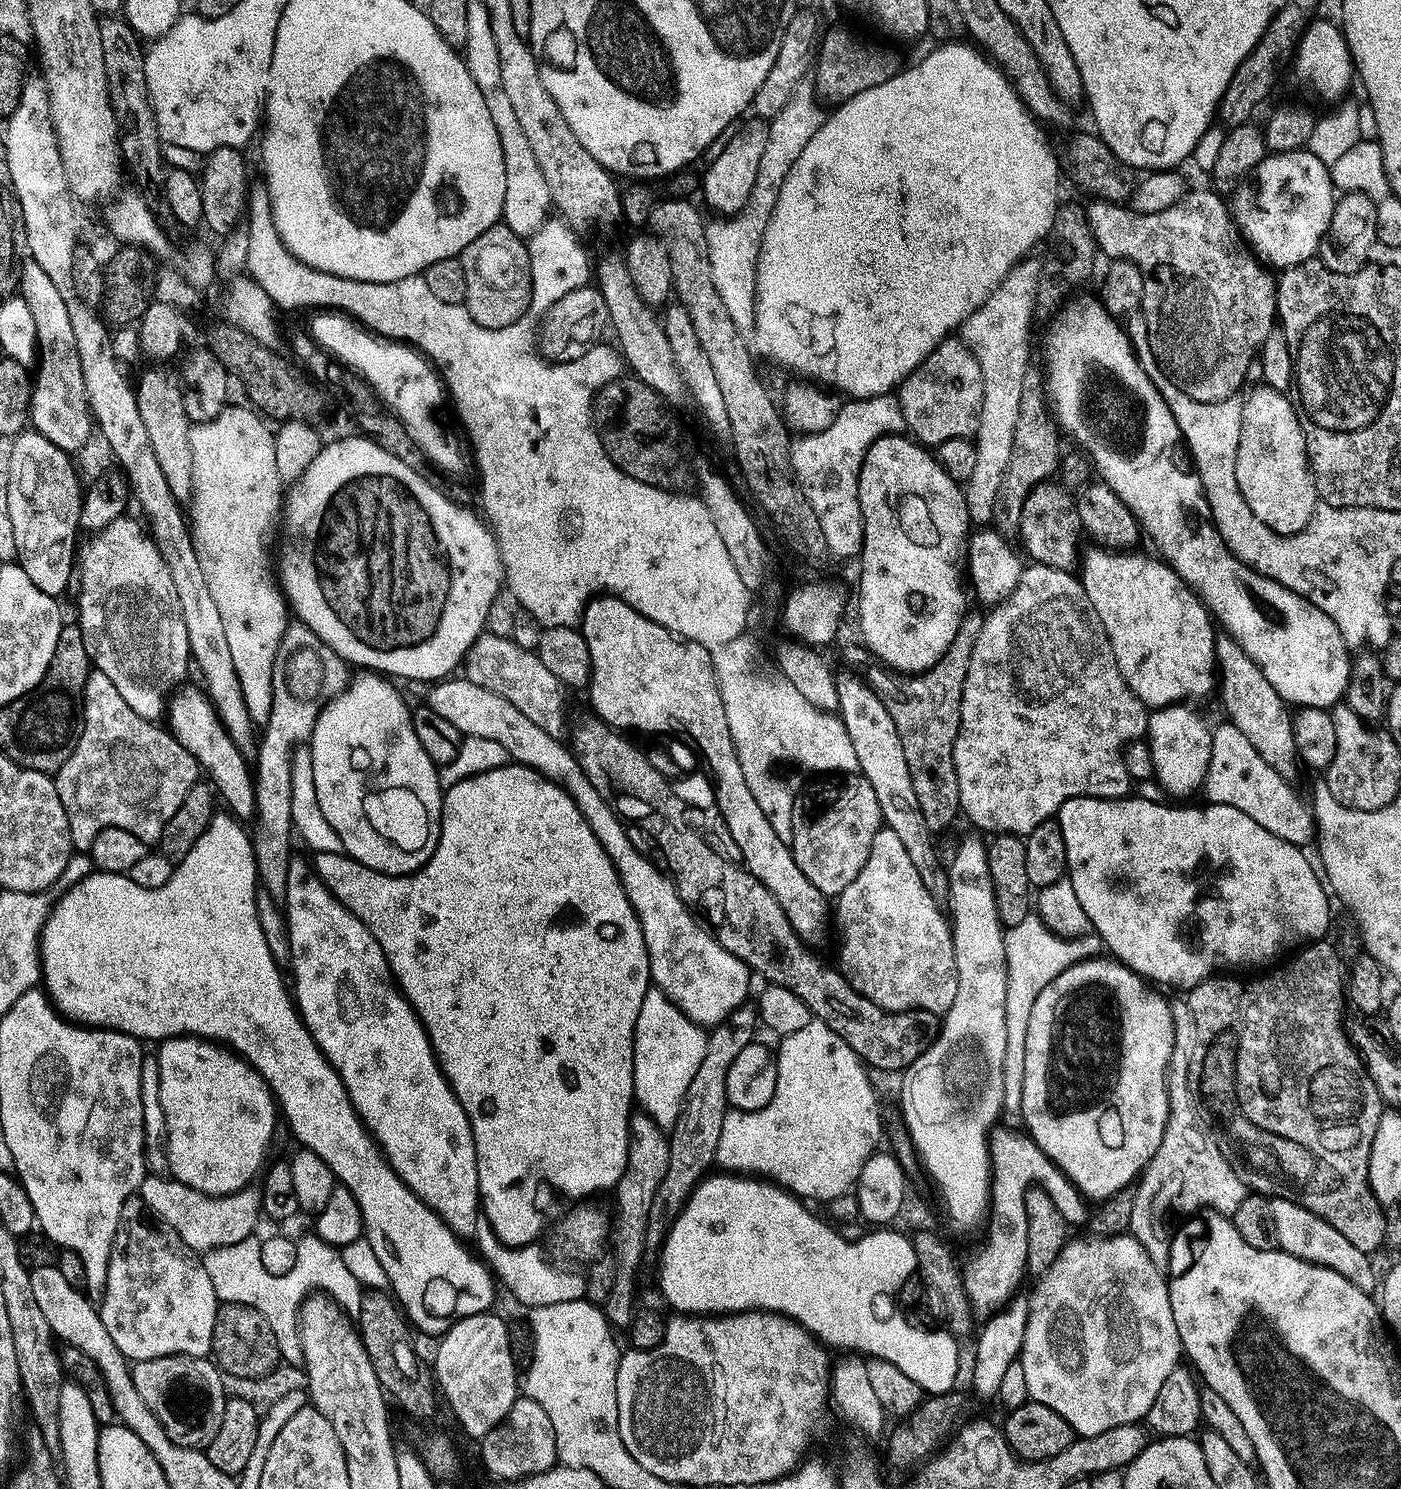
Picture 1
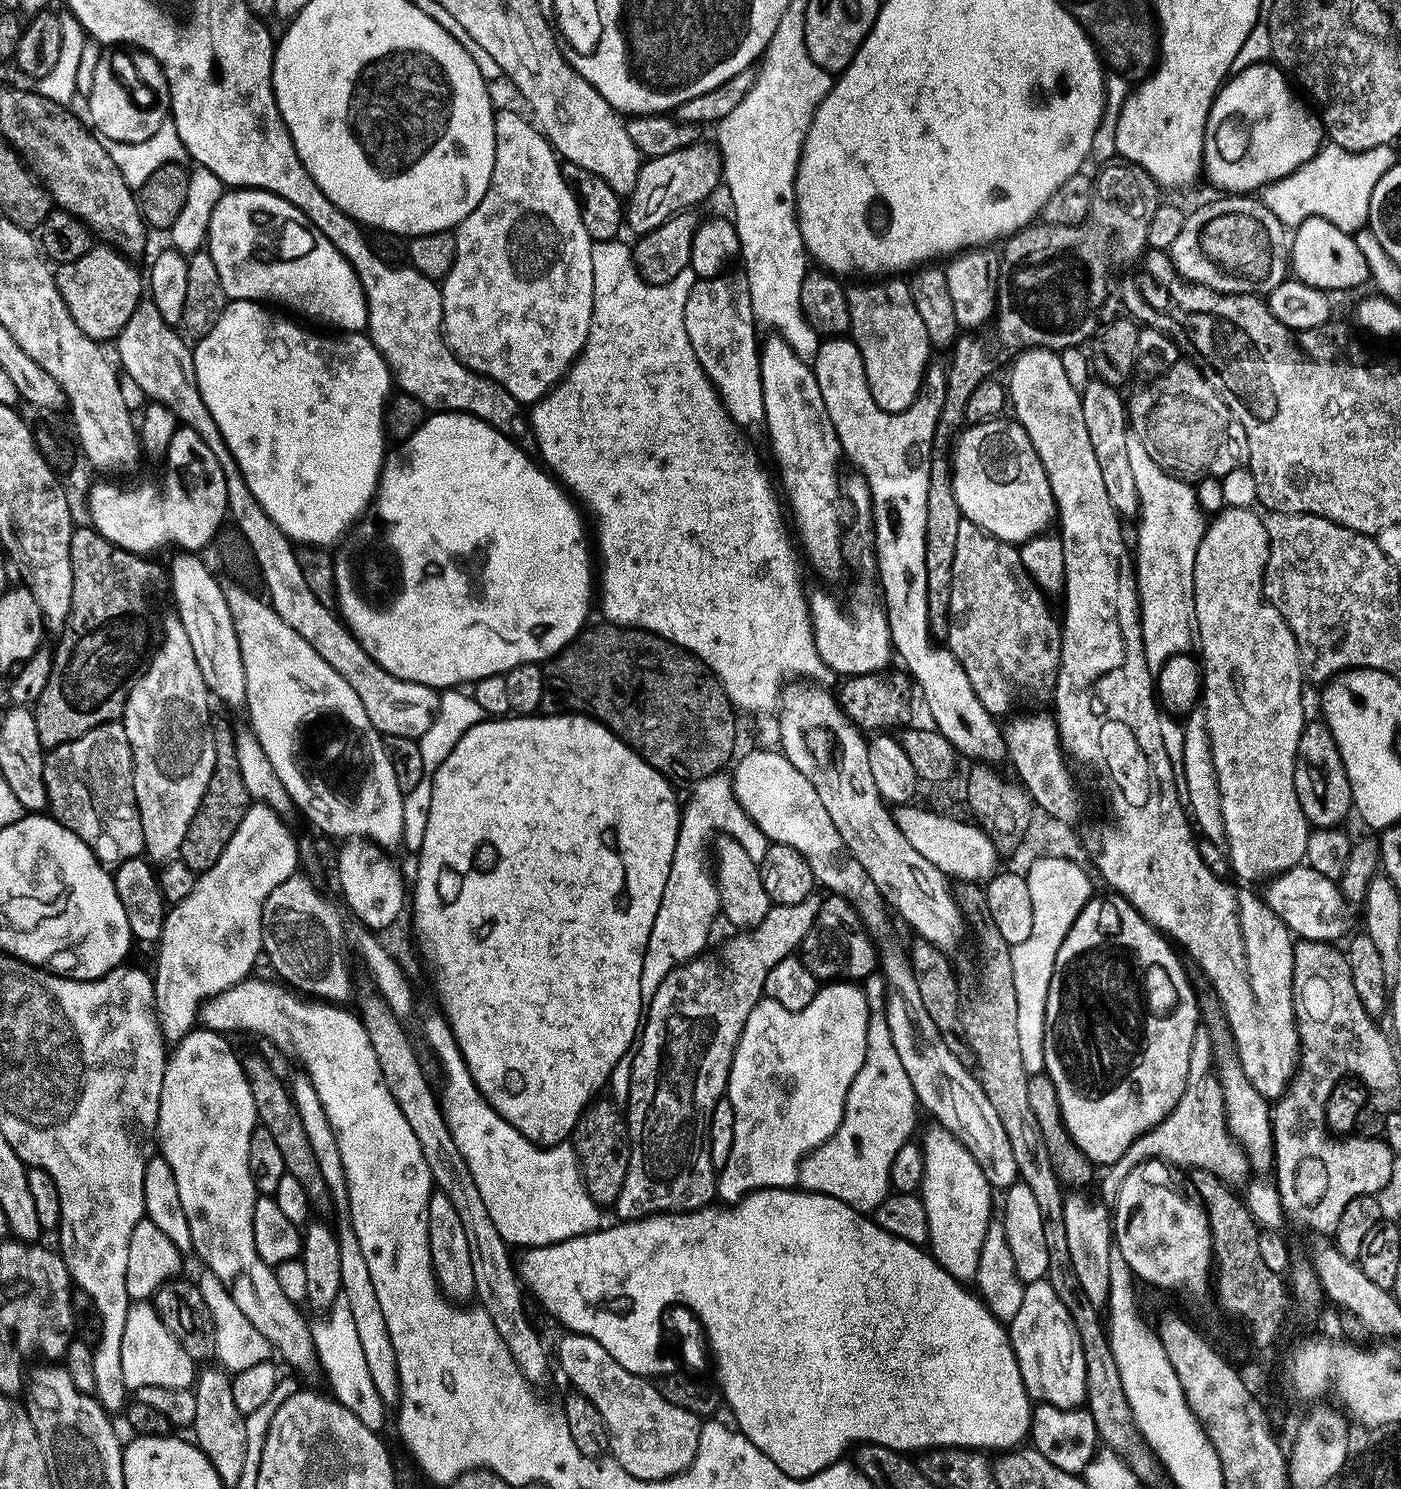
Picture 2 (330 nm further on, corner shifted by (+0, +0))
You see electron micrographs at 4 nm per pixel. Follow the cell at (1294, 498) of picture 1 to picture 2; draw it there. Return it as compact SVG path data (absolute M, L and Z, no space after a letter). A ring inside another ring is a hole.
M1225 507L1207 525L1202 546L1198 547L1197 566L1194 568L1194 590L1196 591L1197 622L1200 631L1198 652L1202 657L1202 699L1186 720L1184 730L1186 754L1182 761L1182 780L1186 785L1186 800L1190 805L1191 815L1198 825L1199 831L1201 833L1204 831L1214 843L1224 844L1233 870L1242 879L1268 882L1281 876L1284 872L1290 871L1291 868L1301 867L1307 857L1310 825L1302 810L1302 802L1298 802L1298 790L1296 789L1298 746L1302 742L1302 734L1306 727L1306 719L1304 720L1306 673L1304 664L1300 660L1300 647L1287 620L1284 620L1282 614L1277 612L1275 608L1269 606L1264 598L1264 572L1268 569L1268 555L1272 549L1272 543L1268 540L1267 523L1263 519L1259 520L1254 513L1256 512L1252 508Z

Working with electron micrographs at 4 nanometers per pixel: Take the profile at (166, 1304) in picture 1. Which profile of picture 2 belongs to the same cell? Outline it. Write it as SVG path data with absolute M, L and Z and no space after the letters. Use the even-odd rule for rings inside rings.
M136 1302L129 1307L126 1332L122 1334L122 1375L129 1390L162 1386L162 1390L189 1390L197 1382L198 1364L166 1330L155 1307Z

